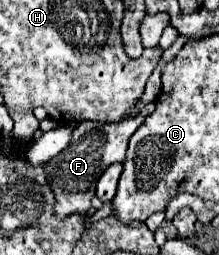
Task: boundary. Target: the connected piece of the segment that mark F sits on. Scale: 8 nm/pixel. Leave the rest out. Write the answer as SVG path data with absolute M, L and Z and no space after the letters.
M149 102L137 116L125 118L121 122L89 122L89 120L85 120L75 126L69 146L47 164L49 184L57 198L57 206L55 206L57 218L65 218L67 214L73 214L73 212L87 212L91 208L91 198L95 196L97 178L113 162L125 160L129 138L153 110L155 110L155 102Z

